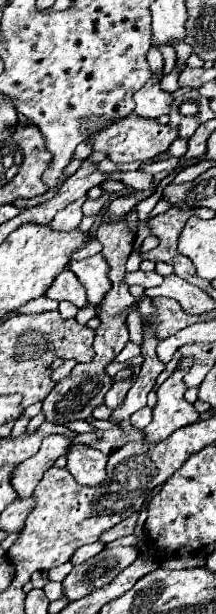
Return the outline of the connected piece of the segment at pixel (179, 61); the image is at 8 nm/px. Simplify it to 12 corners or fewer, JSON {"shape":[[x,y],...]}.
{"shape":[[174,42],[176,66],[184,69],[192,54],[191,46],[185,42]]}

